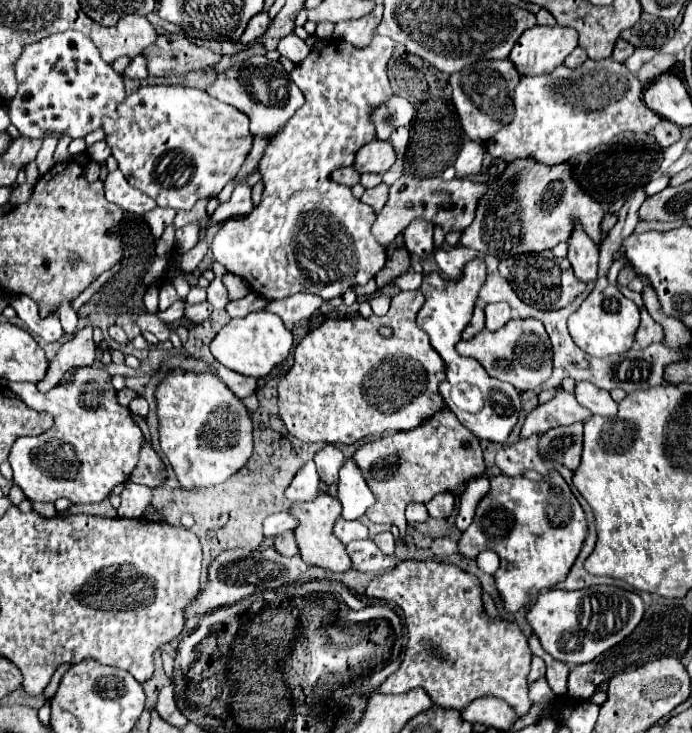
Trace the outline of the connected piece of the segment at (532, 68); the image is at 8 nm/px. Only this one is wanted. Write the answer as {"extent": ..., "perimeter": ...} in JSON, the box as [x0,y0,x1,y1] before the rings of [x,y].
{"extent":[510,27,578,75],"perimeter":[[[542,27],[526,29],[516,41],[510,61],[520,75],[542,75],[562,65],[564,59],[578,47],[578,33],[572,27]]]}

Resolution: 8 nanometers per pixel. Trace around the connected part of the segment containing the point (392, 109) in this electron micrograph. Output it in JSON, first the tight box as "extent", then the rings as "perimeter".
{"extent":[372,95,414,141],"perimeter":[[[392,95],[384,105],[372,111],[372,123],[376,127],[376,139],[386,141],[396,127],[410,125],[414,117],[414,105],[400,95]]]}

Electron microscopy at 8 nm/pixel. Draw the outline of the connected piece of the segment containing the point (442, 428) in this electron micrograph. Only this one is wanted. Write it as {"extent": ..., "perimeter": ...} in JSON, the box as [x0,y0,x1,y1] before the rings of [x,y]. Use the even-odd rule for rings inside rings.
{"extent":[352,409,486,529],"perimeter":[[[442,409],[412,431],[364,443],[352,455],[352,461],[360,465],[364,479],[376,497],[376,503],[366,517],[372,523],[396,525],[398,529],[406,529],[404,507],[408,503],[428,503],[434,495],[454,491],[470,479],[480,477],[486,469],[478,439],[468,433],[468,429],[464,429],[464,425],[460,425],[456,415],[448,409]]]}

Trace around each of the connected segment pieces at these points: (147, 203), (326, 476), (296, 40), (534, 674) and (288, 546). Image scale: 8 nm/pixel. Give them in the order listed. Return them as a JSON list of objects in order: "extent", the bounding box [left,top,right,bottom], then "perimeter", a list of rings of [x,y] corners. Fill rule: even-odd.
[{"extent":[104,169,156,215],"perimeter":[[[116,169],[114,173],[108,173],[108,177],[104,181],[104,189],[106,189],[106,199],[120,205],[124,211],[142,215],[156,207],[156,203],[148,195],[140,193],[126,181],[126,177],[122,175],[120,169]]]},{"extent":[314,445,344,485],"perimeter":[[[326,445],[324,449],[320,449],[314,455],[314,461],[316,461],[316,467],[318,467],[318,475],[326,485],[338,483],[338,471],[344,465],[344,455],[338,447]]]},{"extent":[278,33,312,63],"perimeter":[[[290,33],[288,37],[284,37],[278,45],[278,51],[282,57],[294,61],[294,63],[300,63],[304,61],[304,57],[308,57],[308,53],[312,51],[296,33]]]},{"extent":[528,657,546,683],"perimeter":[[[532,657],[532,665],[530,665],[530,673],[528,673],[528,681],[532,683],[532,681],[536,681],[536,679],[540,679],[540,677],[544,677],[544,673],[546,673],[546,665],[544,665],[544,659],[540,659],[540,657]]]},{"extent":[272,531,298,555],"perimeter":[[[292,531],[276,537],[276,539],[272,541],[272,547],[274,547],[280,555],[296,555],[296,553],[298,553],[298,547],[296,547],[294,533],[292,533]]]}]

